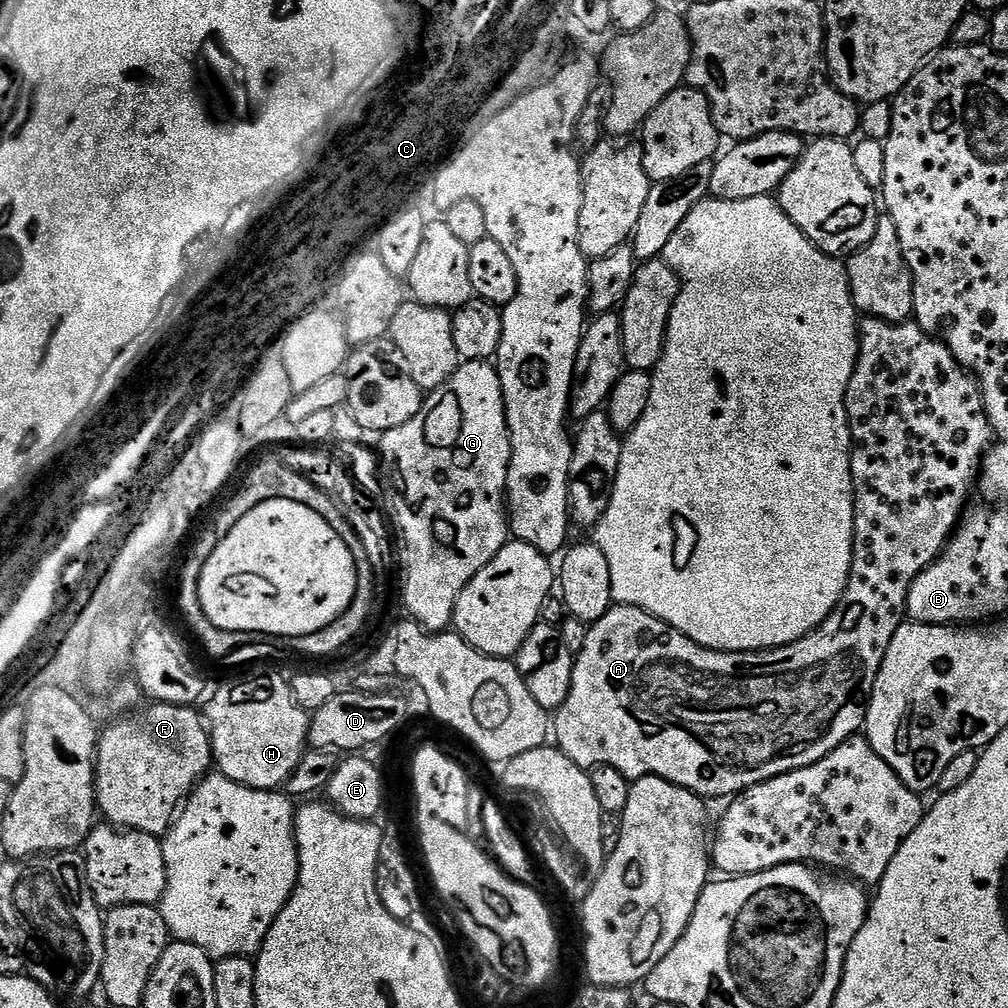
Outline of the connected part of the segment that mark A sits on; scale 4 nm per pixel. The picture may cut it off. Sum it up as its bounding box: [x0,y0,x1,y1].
[554,318,994,798]

